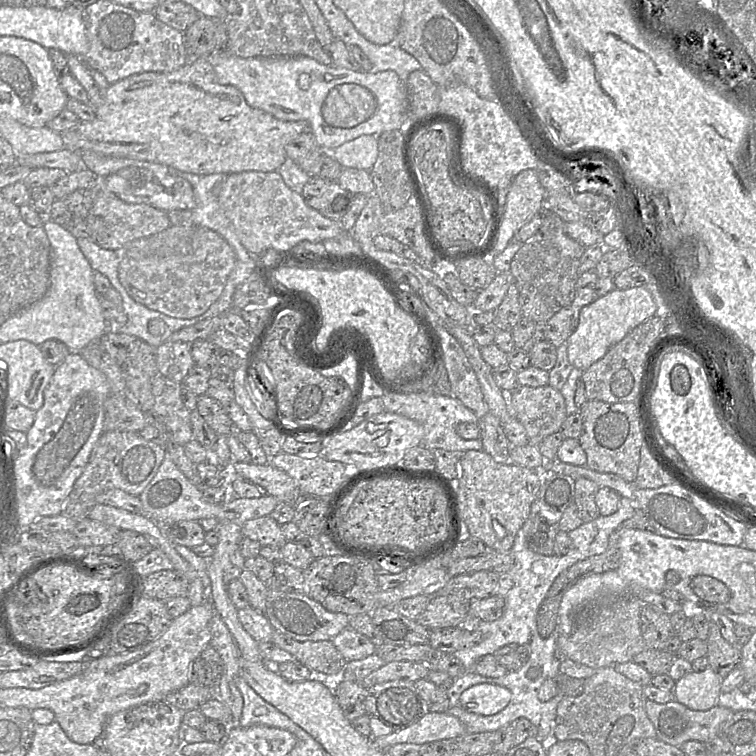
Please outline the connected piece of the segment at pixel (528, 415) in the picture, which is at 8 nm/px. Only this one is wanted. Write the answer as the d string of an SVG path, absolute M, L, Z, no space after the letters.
M549 385L541 387L519 386L509 393L510 412L526 430L529 444L538 445L545 437L559 432L568 416L561 392Z

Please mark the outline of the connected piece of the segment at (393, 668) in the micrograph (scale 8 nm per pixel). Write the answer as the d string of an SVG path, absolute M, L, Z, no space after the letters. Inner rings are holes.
M393 661L387 662L378 670L369 674L363 684L368 689L376 684L394 680L408 680L416 682L426 679L431 670L428 664L414 661Z

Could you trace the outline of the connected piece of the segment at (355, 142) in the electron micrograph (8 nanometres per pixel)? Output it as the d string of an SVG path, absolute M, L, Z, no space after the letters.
M361 135L331 152L342 168L370 171L378 156L376 135Z

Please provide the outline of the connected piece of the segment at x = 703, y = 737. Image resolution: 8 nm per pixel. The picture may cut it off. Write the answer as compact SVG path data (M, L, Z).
M646 700L645 710L648 718L652 722L659 740L677 747L681 747L685 742L695 740L706 743L718 735L718 730L734 711L722 706L715 706L706 711L691 710L677 700L665 704Z

